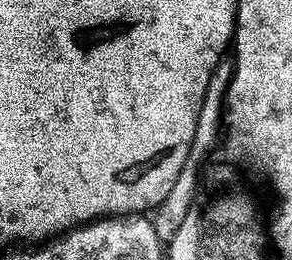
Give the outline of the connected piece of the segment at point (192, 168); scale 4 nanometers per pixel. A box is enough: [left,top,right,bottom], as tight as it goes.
[153,56,234,240]

